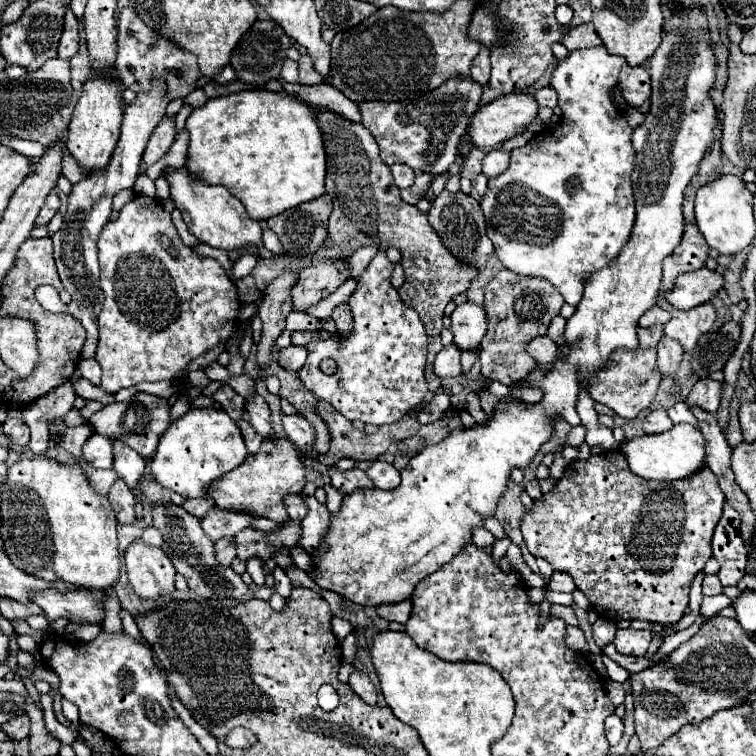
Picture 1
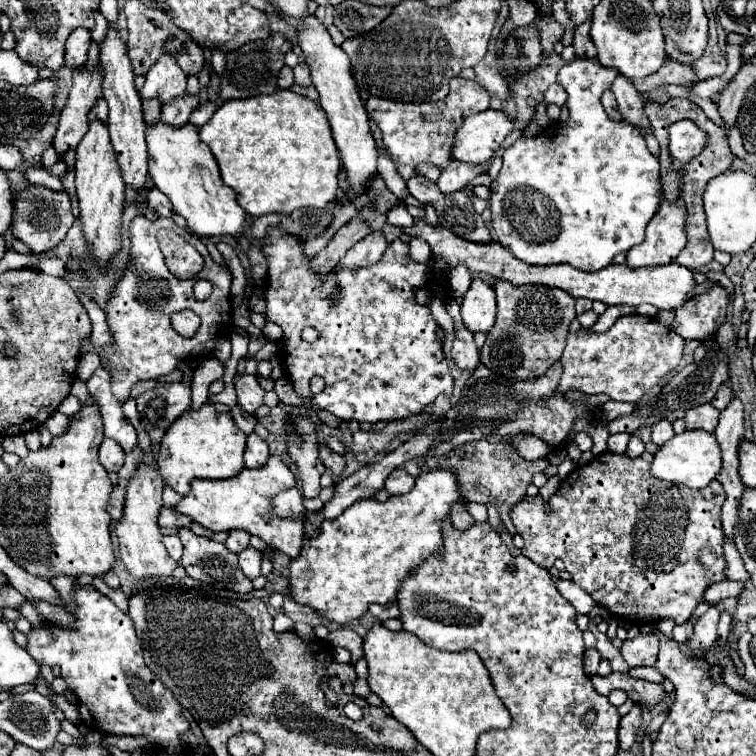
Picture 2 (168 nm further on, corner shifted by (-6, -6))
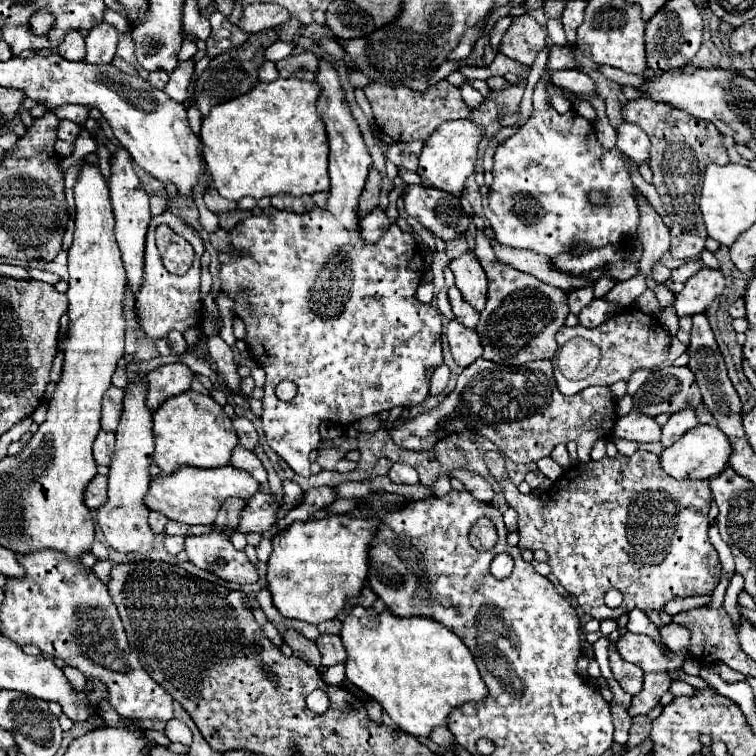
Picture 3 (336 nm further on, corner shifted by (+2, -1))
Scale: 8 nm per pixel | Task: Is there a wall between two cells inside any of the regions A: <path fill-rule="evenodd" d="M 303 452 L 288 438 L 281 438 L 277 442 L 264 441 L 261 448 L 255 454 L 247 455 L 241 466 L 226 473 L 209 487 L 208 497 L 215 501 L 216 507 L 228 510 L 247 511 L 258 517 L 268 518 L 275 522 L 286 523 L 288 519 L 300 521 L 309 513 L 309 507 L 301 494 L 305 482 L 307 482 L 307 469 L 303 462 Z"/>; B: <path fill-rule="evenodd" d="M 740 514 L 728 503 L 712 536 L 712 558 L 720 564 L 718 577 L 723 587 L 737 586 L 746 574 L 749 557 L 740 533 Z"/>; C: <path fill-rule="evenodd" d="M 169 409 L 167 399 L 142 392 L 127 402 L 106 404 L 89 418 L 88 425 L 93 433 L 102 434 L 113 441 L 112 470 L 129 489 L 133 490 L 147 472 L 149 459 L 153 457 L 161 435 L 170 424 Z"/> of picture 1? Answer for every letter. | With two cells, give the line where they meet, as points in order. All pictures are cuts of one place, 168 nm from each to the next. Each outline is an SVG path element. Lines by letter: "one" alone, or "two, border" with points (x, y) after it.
A: two, border (302, 494), (292, 493), (284, 499), (286, 513), (289, 518)
B: one
C: two, border (113, 441), (120, 440), (136, 451), (147, 462)

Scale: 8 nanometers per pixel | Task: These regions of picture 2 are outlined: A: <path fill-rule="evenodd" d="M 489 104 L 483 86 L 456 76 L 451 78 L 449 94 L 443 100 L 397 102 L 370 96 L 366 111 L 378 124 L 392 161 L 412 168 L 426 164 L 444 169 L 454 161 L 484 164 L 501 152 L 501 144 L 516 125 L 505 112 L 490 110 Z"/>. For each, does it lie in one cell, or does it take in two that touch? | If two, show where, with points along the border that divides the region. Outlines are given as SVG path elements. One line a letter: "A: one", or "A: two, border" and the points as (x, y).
A: two, border (488, 109), (483, 109), (469, 115), (454, 132), (450, 148), (450, 157), (454, 160)

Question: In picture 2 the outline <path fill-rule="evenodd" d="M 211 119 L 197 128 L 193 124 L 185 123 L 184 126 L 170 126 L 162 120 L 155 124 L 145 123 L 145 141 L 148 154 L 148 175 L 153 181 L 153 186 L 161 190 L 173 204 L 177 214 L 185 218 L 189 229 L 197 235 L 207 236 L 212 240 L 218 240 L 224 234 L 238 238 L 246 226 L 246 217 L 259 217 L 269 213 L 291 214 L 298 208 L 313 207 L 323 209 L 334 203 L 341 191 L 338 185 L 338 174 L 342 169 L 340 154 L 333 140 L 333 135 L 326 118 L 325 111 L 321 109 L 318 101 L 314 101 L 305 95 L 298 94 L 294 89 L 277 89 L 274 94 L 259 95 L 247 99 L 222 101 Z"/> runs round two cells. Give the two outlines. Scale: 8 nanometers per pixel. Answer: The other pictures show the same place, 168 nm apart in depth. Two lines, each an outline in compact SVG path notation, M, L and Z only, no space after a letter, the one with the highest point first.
M277 89L274 94L222 101L211 119L199 129L199 137L210 146L219 166L221 179L235 191L237 202L246 215L259 217L269 213L291 214L298 208L323 209L334 203L341 191L338 174L340 154L318 101L298 94L294 89Z
M160 119L155 124L145 123L148 175L153 181L153 186L169 198L174 211L185 218L192 232L207 236L212 240L218 240L224 234L238 238L246 226L246 211L239 206L235 191L223 183L215 156L213 156L210 146L201 141L199 129L190 123L179 127L170 126Z

